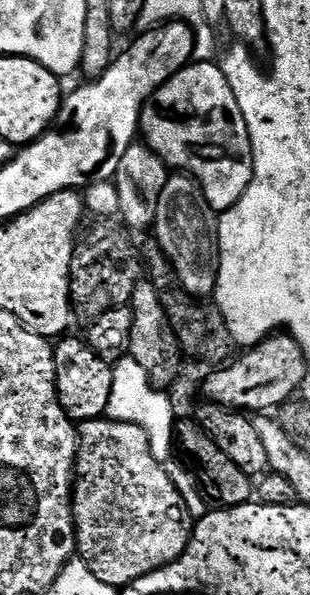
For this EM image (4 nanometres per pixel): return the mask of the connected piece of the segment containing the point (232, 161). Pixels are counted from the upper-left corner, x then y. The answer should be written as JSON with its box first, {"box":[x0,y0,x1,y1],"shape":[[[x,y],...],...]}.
{"box":[139,62,252,214],"shape":[[[193,62],[174,74],[149,98],[140,111],[139,135],[143,143],[159,154],[169,169],[190,173],[206,194],[206,202],[212,211],[219,214],[230,210],[246,194],[246,186],[252,181],[252,147],[246,130],[246,118],[238,110],[238,98],[226,82],[226,74],[216,62]]]}

